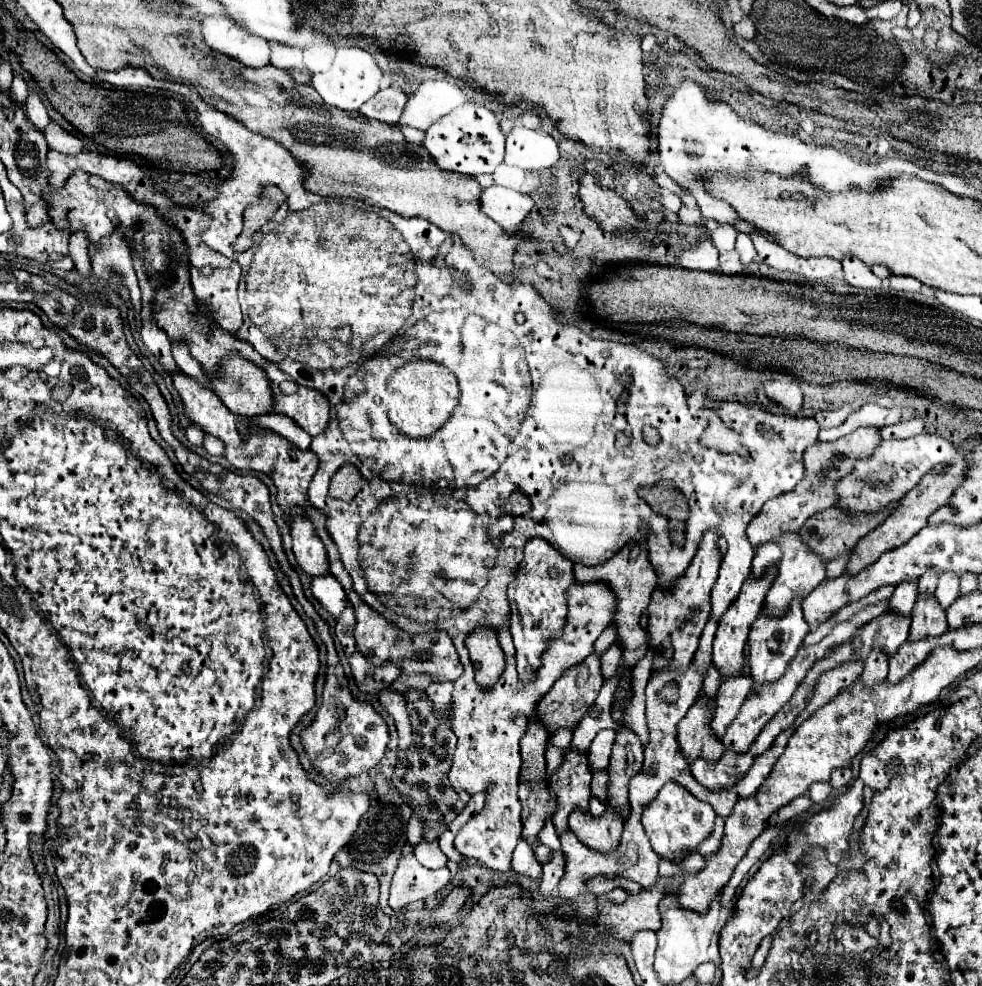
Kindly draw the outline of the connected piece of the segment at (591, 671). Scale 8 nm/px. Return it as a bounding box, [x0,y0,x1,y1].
[535,654,603,734]

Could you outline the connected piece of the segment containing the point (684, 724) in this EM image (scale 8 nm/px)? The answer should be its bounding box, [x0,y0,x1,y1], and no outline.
[677,696,723,764]

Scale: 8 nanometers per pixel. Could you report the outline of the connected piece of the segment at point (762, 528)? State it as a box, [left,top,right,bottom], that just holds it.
[745,428,881,550]

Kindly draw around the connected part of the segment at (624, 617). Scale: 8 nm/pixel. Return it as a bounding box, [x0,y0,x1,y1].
[573,542,657,668]

